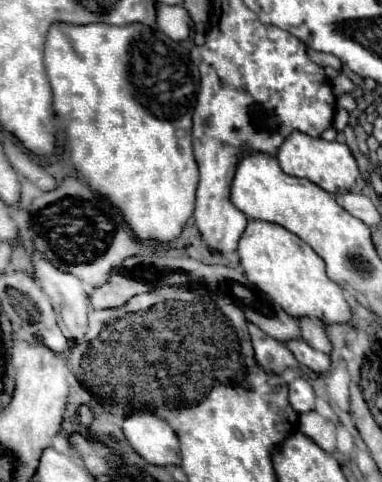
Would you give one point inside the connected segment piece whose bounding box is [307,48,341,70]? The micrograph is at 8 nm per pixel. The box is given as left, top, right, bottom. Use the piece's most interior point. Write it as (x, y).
(319, 58)

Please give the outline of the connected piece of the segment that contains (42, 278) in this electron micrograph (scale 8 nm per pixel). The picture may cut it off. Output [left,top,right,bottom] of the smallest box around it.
[33,250,89,342]

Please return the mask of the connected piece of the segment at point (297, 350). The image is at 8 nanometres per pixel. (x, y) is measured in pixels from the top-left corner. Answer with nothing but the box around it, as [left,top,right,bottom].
[285,340,329,372]

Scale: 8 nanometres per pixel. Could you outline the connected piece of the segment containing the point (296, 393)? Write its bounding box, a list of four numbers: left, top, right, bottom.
[289,378,315,414]

